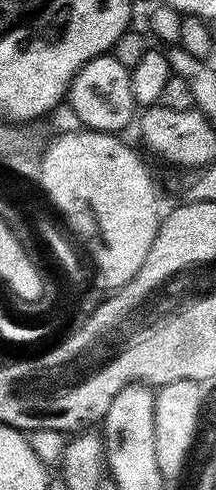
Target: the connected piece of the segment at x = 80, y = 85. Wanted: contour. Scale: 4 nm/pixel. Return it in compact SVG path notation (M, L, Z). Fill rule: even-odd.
M109 53L87 61L87 65L77 70L76 77L69 82L67 103L73 106L73 111L81 122L78 124L84 125L90 131L121 133L132 119L134 122L135 104L129 72L130 68L121 65Z

